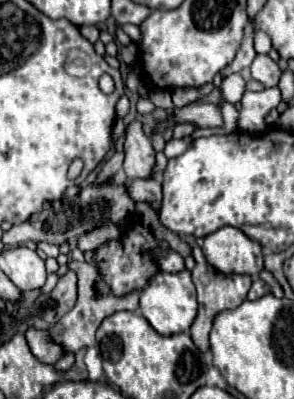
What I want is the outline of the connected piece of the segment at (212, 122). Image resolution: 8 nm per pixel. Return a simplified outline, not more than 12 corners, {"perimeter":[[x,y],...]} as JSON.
{"perimeter":[[188,104],[174,110],[174,122],[194,122],[198,128],[223,125],[218,104]]}

